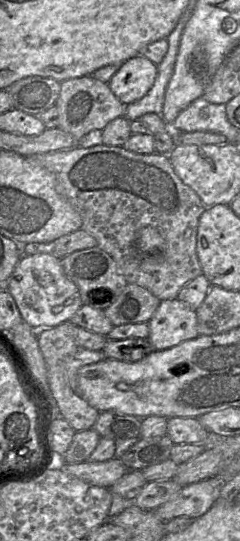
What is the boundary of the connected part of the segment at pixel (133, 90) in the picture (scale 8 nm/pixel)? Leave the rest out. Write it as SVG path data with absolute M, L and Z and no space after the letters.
M136 55L123 62L108 82L112 93L125 105L144 97L152 88L158 66Z

